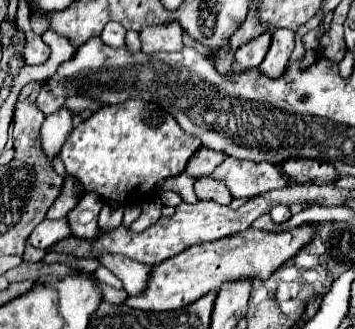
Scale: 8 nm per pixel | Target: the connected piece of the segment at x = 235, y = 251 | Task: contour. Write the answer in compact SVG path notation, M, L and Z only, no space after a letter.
M306 223L278 233L246 231L204 245L194 245L192 249L186 249L184 253L168 261L162 261L158 267L154 267L152 285L148 285L148 293L142 293L140 297L128 297L126 305L144 311L176 311L182 309L184 305L198 301L210 291L220 291L224 283L234 283L244 279L266 281L278 267L282 267L302 247L306 247L316 233L318 233L316 225Z

